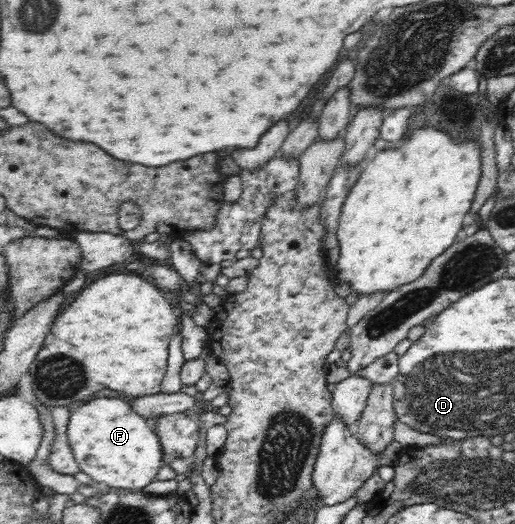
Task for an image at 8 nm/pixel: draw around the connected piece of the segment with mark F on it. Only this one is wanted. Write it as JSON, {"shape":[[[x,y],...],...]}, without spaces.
{"shape":[[[116,395],[113,399],[99,397],[99,399],[93,399],[93,401],[81,405],[77,411],[71,413],[65,435],[67,435],[67,443],[71,445],[73,458],[80,471],[87,473],[91,479],[99,481],[99,484],[103,484],[105,487],[138,491],[155,481],[157,471],[166,465],[163,461],[159,436],[155,434],[151,424],[151,421],[135,412],[127,401]]]}

